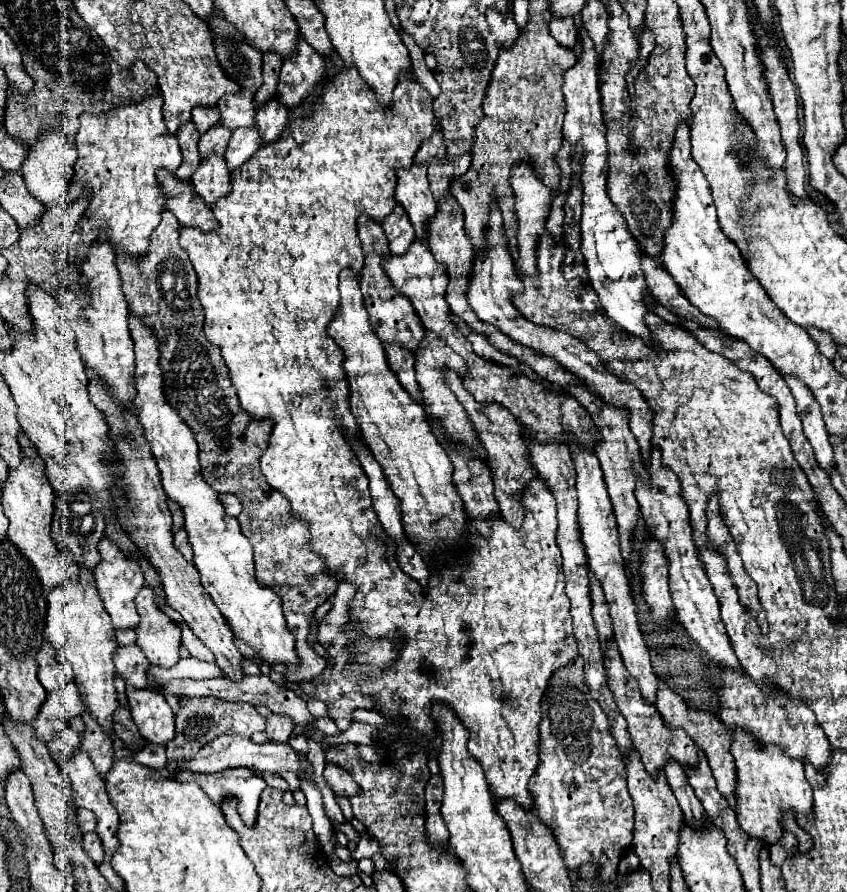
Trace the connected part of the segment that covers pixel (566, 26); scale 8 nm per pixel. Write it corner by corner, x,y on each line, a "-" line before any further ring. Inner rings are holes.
551,19
549,23
549,31
553,35
555,41
559,41
559,45
567,47
567,49
573,49
575,47
575,41
577,41
577,27
573,23
573,19

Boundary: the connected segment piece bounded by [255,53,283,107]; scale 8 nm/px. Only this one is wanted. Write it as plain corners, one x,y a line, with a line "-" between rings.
275,53
263,55
263,85
261,85
261,89
257,91
257,95
255,95
257,107
261,107
263,103
271,101
271,97
275,97
281,63
283,63
283,59
281,59
279,55
275,55

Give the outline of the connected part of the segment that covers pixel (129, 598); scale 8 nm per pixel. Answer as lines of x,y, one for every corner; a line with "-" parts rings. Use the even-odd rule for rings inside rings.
103,539
103,543
99,543
99,553
103,557
103,561
95,567
93,575
95,575
95,585
97,585
97,591
103,599
103,605
107,609
107,613
111,615
113,619
113,627
115,629
135,629
139,625
139,613
137,613
137,607
135,607
135,595
143,589
145,585
145,577
139,569
139,565
135,563
129,563
123,553
119,551
119,547
111,541
111,539

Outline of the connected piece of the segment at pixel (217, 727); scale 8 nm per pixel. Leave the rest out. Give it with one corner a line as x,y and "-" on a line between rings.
187,697
181,699
181,711
177,713
177,729
175,739
167,743
167,769
171,775
177,773
175,763
179,759
191,759
207,741
215,739
223,733
235,733
235,735
253,735
255,731
265,729
265,717
257,713
257,709
251,703
233,703
223,701
217,697

